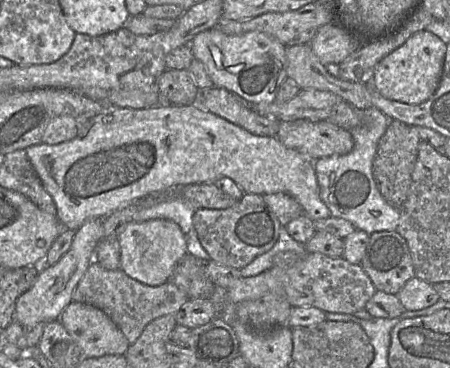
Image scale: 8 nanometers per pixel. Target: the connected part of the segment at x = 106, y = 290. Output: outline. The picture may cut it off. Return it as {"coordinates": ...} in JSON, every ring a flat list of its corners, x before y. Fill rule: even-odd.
{"coordinates":[[95,260,75,287,72,299,101,309,118,326,130,345,135,343,151,321,168,314,175,315,189,300,169,280,159,286,148,286,130,278,120,269,107,270]]}

